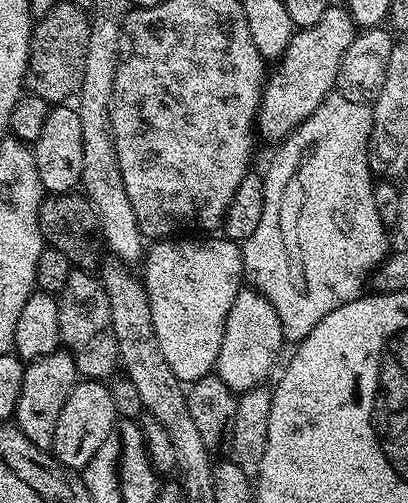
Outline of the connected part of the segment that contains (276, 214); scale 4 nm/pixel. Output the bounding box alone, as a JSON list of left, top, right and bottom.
[243,93,390,341]

